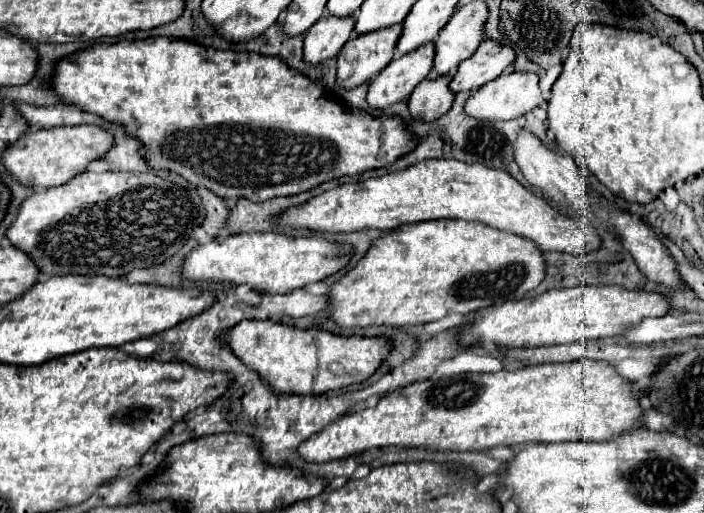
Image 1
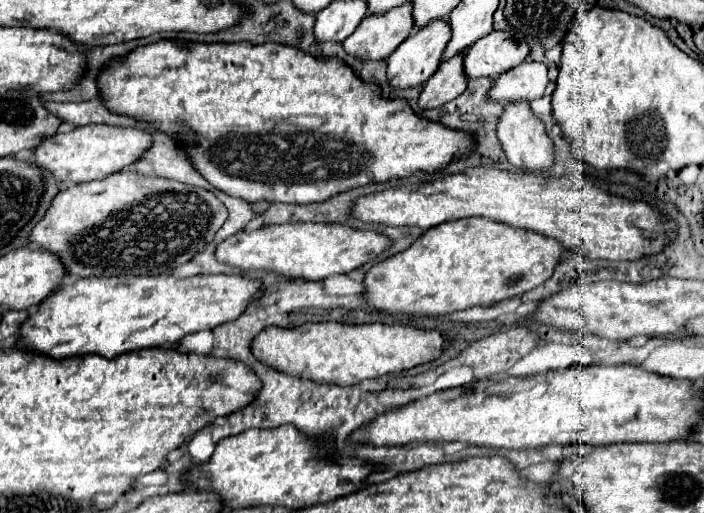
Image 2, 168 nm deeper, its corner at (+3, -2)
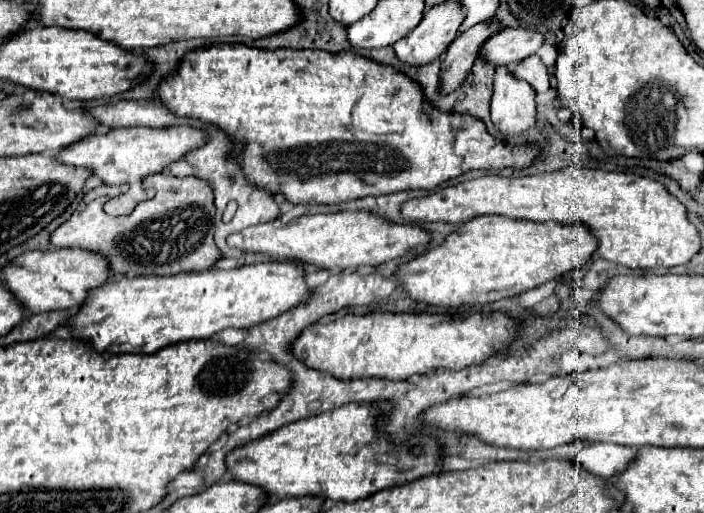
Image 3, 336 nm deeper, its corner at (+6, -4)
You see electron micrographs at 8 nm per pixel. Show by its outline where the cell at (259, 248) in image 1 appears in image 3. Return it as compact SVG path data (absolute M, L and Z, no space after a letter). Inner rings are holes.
M343 210L329 214L303 214L289 222L271 220L255 224L227 236L227 242L229 246L245 252L269 254L275 260L299 258L327 270L347 270L359 266L379 266L409 252L423 254L431 242L431 234L417 224L395 224L369 210Z

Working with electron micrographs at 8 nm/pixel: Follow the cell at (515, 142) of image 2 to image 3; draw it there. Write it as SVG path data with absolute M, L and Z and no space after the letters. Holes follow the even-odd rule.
M507 66L495 70L493 96L491 96L491 120L503 136L521 134L529 126L535 126L535 90L515 78Z

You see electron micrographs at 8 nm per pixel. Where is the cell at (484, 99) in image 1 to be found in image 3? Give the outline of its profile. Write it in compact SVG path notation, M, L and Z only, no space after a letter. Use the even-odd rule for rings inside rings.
M537 54L521 60L513 72L517 78L527 80L535 88L535 92L547 92L549 90L549 72Z

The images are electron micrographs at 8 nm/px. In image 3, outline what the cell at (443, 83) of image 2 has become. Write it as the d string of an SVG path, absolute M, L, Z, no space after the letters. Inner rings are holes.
M495 18L481 22L469 30L465 30L451 42L451 46L447 48L447 52L443 56L443 66L441 66L443 92L451 92L457 86L461 86L461 82L465 80L465 74L469 74L469 68L477 60L477 54L479 54L483 42L487 38L491 38L491 34L495 34L493 24L495 24Z

